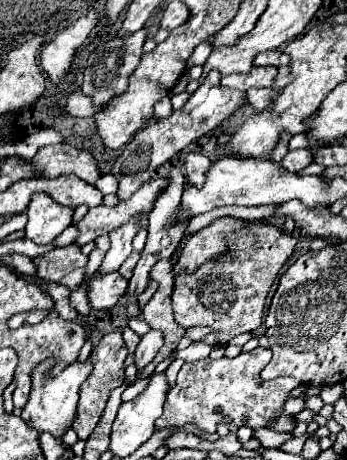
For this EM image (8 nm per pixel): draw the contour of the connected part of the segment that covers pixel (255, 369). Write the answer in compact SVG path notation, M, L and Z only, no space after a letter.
M257 346L251 352L241 352L237 358L221 358L221 360L197 360L191 364L183 364L177 374L177 384L169 390L165 400L163 416L155 422L155 428L167 426L195 426L201 432L215 432L215 426L223 420L223 416L231 416L235 426L251 426L261 428L267 426L269 420L279 418L283 412L283 404L289 398L289 392L297 388L297 380L261 380L259 372L263 364L269 362L271 350Z

